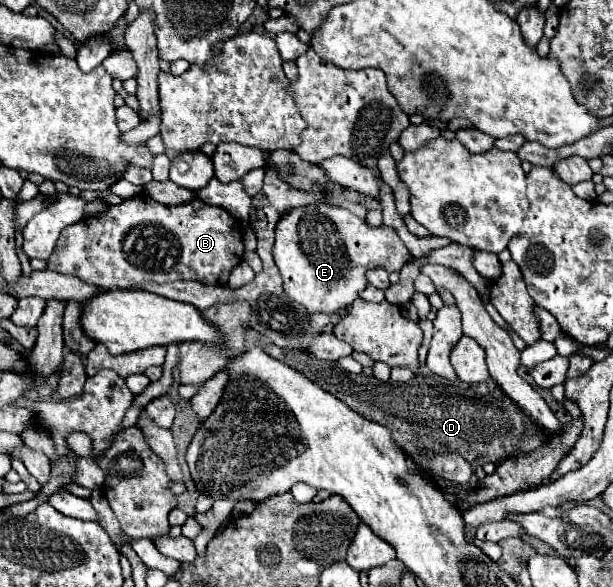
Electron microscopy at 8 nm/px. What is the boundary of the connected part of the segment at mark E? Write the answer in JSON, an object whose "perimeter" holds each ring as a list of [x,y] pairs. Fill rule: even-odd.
{"perimeter":[[[310,204],[286,212],[276,226],[276,242],[272,248],[272,256],[276,258],[276,266],[280,268],[286,296],[302,304],[308,314],[324,312],[330,316],[346,306],[352,306],[358,294],[368,286],[366,272],[370,270],[370,266],[384,268],[388,273],[400,272],[400,268],[408,260],[412,260],[412,254],[408,252],[408,248],[404,246],[394,228],[390,226],[370,228],[366,220],[360,220],[356,214],[328,204]]]}

